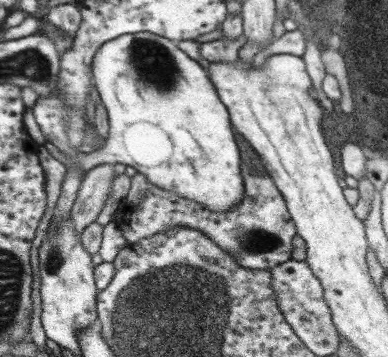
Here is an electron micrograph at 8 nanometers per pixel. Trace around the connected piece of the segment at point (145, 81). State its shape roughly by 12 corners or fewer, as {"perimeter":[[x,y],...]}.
{"perimeter":[[166,37],[104,43],[103,146],[124,164],[228,212],[240,150],[208,72]]}

